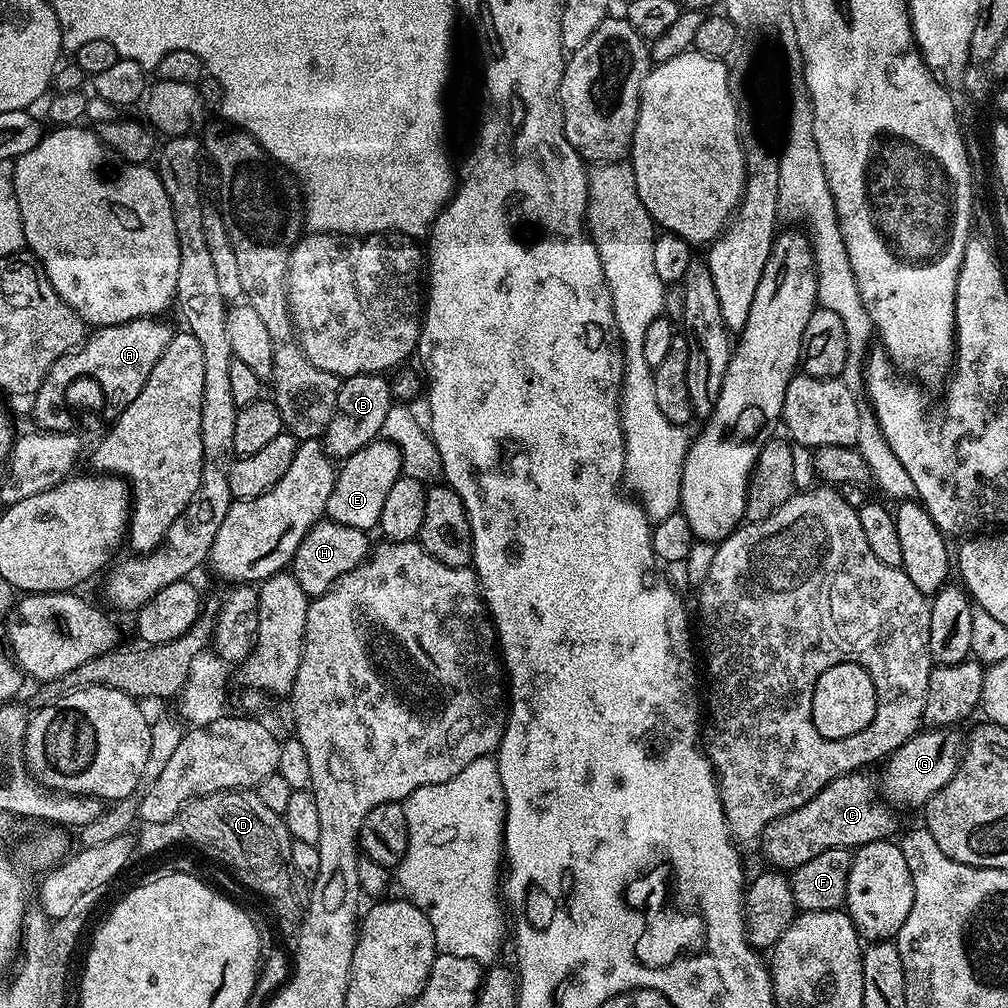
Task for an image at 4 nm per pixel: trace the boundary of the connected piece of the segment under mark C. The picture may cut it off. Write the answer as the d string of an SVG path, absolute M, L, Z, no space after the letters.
M859 770L834 778L810 802L771 820L762 833L764 856L772 863L769 865L776 870L791 870L810 862L822 850L855 850L862 844L895 837L897 813L882 799L877 781L867 774Z

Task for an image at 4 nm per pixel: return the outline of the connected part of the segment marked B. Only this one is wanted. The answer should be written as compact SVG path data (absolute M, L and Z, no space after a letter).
M369 374L350 376L341 383L336 409L322 437L324 451L329 456L333 458L353 456L358 450L362 450L362 446L371 444L373 440L379 437L382 422L385 421L387 411L394 404L389 381L384 381L384 379L383 375Z

